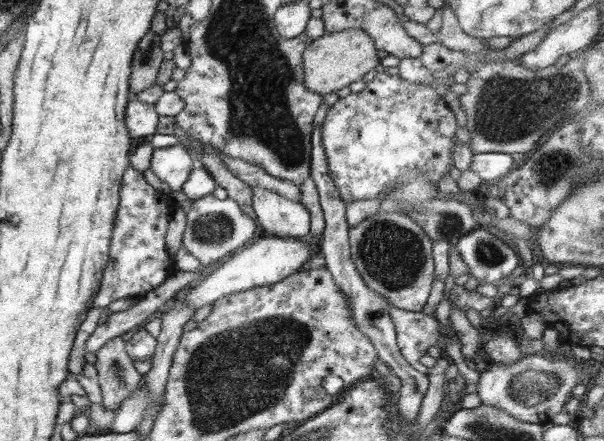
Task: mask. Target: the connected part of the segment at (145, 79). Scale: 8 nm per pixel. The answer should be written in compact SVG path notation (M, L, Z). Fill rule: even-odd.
M147 31L139 41L131 61L130 91L131 94L139 93L153 84L156 84L164 52L160 47L160 35Z

